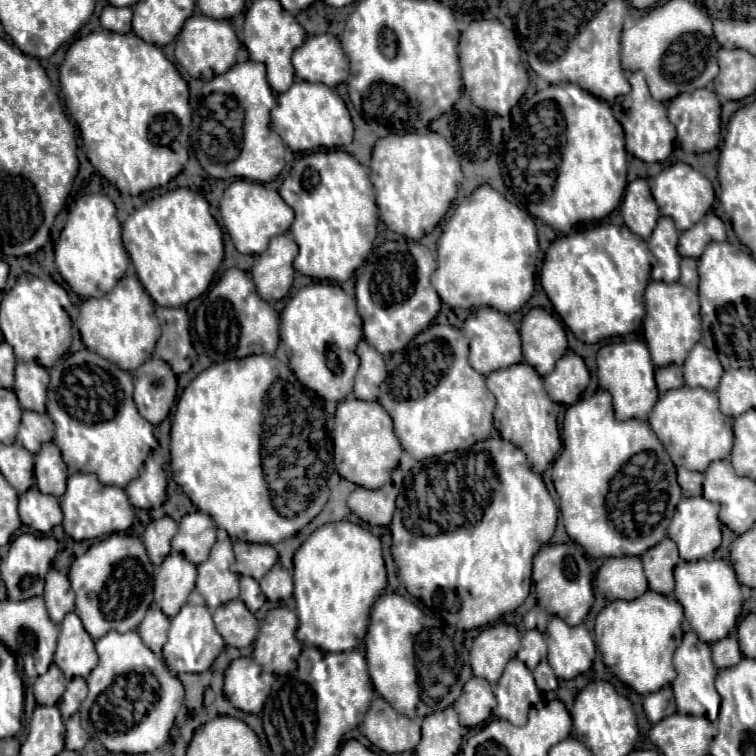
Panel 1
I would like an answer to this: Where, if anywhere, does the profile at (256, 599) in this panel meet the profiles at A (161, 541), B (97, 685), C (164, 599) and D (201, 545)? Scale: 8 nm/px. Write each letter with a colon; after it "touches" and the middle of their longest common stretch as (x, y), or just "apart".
A: apart
B: apart
C: apart
D: apart

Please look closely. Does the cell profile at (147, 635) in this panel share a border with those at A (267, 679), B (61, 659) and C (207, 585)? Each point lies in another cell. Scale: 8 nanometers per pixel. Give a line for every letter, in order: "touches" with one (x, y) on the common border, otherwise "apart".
A: apart
B: apart
C: apart

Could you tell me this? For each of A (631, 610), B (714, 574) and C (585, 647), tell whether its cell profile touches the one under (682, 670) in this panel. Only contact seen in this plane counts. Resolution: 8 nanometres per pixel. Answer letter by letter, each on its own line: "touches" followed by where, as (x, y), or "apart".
A: touches (672, 657)
B: touches (697, 636)
C: apart

